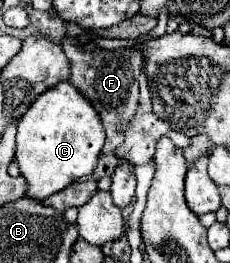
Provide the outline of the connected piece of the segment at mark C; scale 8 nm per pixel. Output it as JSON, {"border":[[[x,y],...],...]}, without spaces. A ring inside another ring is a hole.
{"border":[[[60,81],[44,91],[22,115],[16,135],[16,163],[28,181],[28,197],[42,201],[70,183],[88,177],[98,163],[104,139],[98,111],[70,81]]]}

